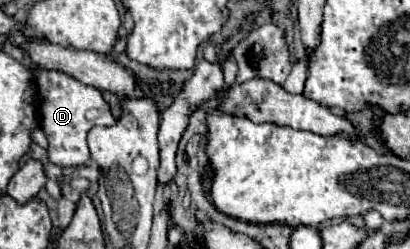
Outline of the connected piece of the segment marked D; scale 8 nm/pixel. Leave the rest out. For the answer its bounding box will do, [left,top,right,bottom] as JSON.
[32,70,116,166]

